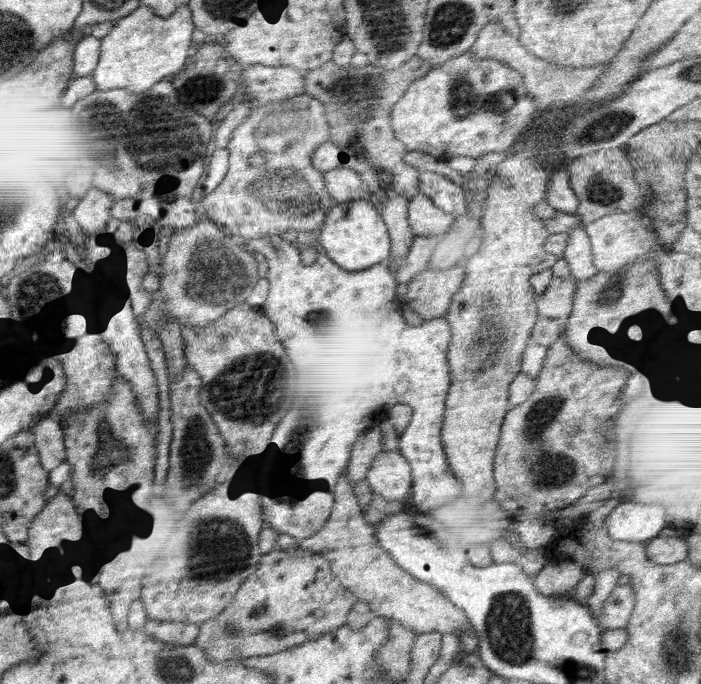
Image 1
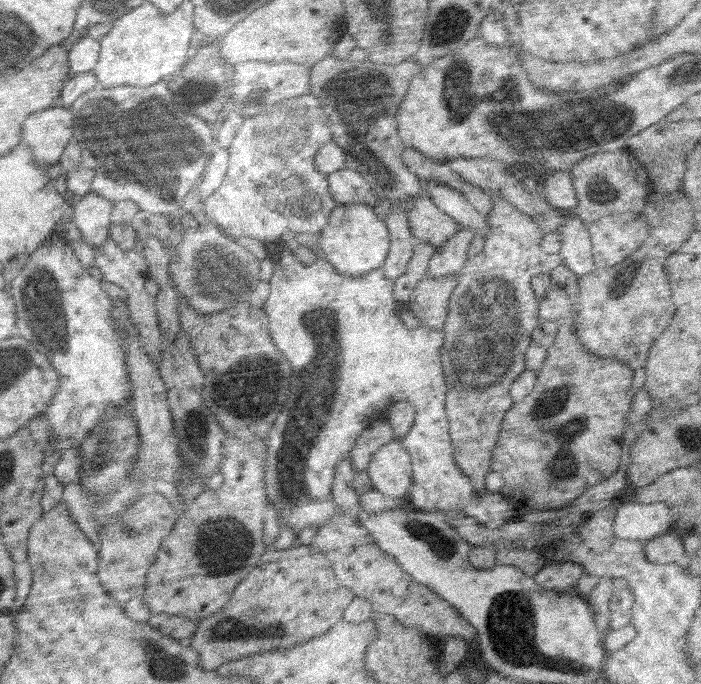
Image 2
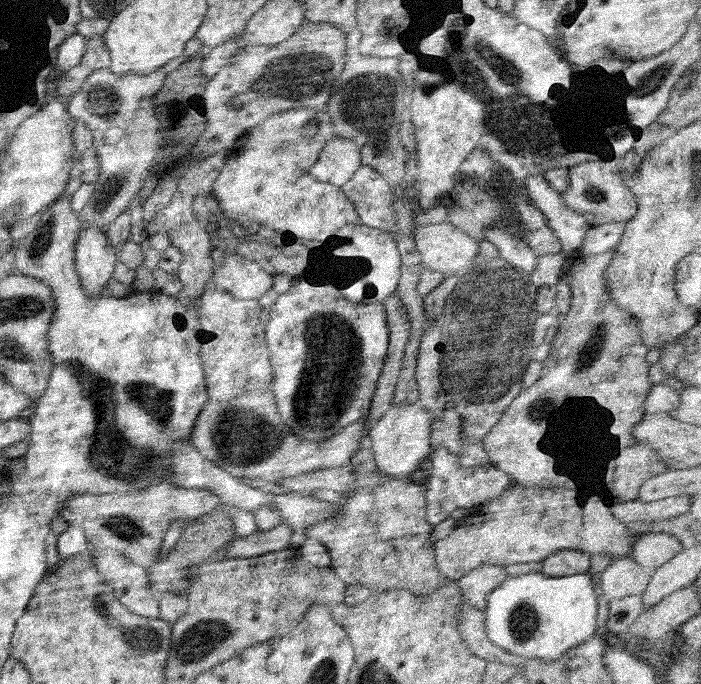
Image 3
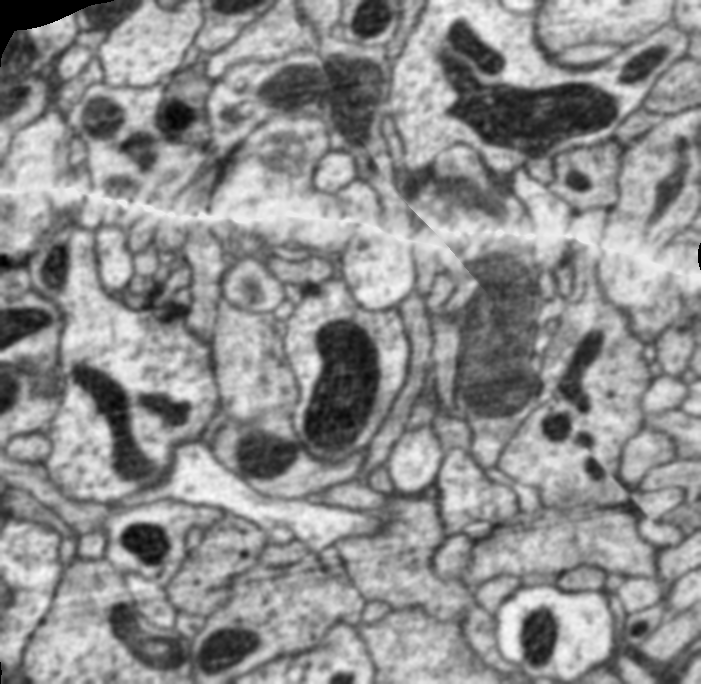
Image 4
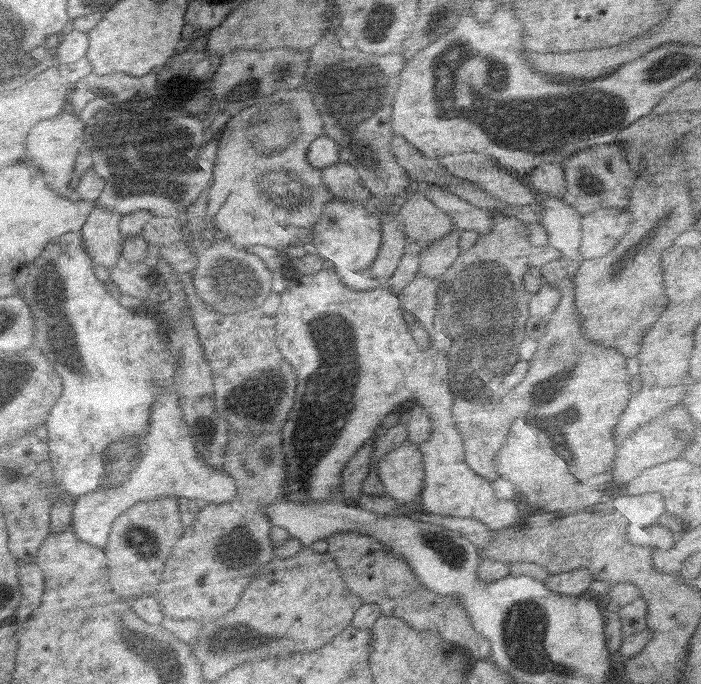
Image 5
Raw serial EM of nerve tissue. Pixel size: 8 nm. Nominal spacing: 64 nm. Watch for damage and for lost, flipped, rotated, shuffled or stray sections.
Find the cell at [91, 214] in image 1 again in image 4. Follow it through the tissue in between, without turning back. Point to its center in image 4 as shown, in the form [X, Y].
[116, 266]

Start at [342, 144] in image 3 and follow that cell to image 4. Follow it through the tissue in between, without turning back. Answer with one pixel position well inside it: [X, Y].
[338, 169]

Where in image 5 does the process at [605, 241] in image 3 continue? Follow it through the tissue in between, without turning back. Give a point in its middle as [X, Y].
[600, 231]

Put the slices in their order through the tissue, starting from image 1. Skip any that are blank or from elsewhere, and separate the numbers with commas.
1, 2, 5, 4, 3

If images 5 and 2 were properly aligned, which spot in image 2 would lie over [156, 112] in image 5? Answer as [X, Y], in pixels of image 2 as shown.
[166, 120]

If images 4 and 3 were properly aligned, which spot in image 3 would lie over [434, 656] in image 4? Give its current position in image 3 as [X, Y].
[416, 643]

